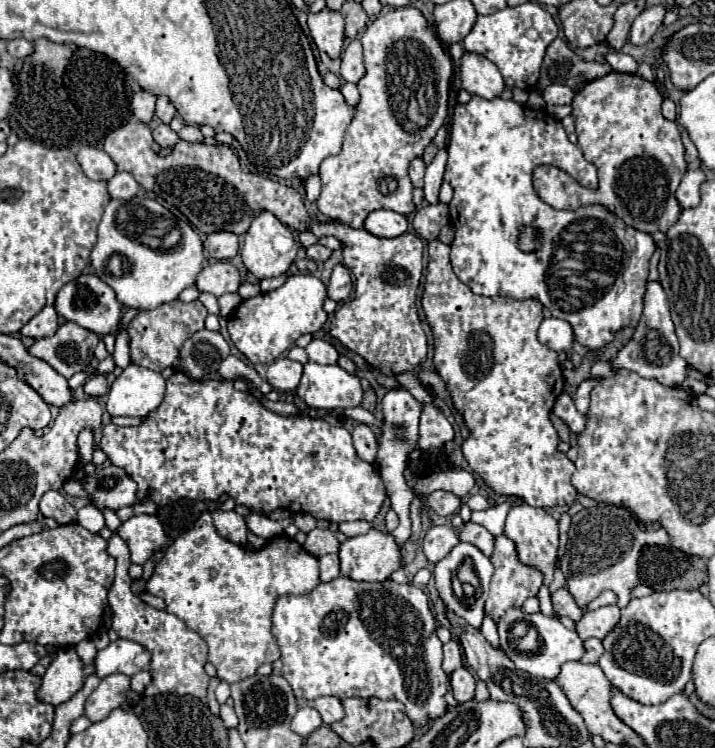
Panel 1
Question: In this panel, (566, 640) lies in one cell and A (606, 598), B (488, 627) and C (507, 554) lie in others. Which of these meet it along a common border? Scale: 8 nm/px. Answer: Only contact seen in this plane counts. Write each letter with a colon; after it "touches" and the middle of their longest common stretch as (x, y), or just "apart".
A: apart
B: touches (498, 636)
C: touches (506, 611)

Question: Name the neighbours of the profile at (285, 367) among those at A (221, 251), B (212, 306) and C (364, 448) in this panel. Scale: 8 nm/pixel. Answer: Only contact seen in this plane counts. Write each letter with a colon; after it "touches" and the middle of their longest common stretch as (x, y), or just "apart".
A: apart
B: apart
C: apart

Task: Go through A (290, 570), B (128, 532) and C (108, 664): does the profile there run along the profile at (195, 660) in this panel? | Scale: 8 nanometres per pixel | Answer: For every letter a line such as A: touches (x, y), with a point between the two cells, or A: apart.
A: touches (191, 630)
B: touches (124, 542)
C: touches (142, 646)

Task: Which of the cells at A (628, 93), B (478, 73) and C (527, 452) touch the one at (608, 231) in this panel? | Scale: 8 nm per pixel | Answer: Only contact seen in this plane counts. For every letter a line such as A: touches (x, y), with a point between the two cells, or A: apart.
A: touches (582, 186)
B: touches (486, 98)
C: touches (483, 294)

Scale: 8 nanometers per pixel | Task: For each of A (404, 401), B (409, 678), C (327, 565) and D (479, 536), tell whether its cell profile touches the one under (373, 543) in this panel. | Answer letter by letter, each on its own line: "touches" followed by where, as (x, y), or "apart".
A: touches (395, 540)
B: touches (363, 581)
C: touches (339, 564)
D: apart

